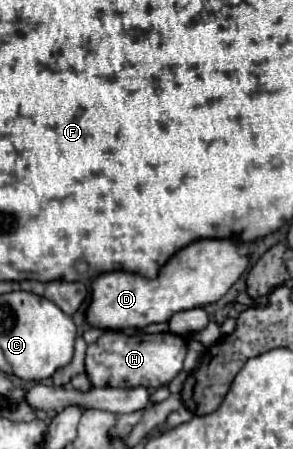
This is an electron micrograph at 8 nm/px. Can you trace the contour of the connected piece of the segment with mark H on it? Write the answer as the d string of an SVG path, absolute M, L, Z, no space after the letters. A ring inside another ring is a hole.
M105 331L95 343L87 347L85 367L89 381L95 387L145 387L157 389L167 385L181 369L187 353L187 341L173 333L157 335L123 335L115 331Z

